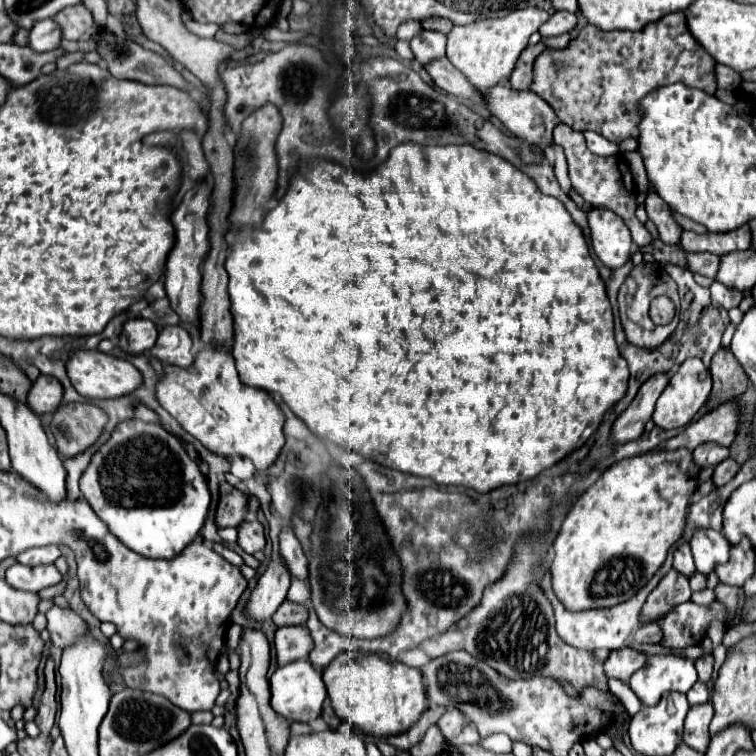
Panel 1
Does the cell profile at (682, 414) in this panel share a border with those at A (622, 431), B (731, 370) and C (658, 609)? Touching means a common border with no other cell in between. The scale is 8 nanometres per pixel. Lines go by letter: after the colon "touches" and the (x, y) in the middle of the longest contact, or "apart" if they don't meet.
A: touches (660, 395)
B: touches (711, 385)
C: apart

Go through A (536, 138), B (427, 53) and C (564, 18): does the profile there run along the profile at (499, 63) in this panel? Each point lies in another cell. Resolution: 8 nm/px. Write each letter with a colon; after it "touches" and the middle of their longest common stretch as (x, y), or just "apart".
A: touches (494, 85)
B: touches (446, 45)
C: touches (544, 23)

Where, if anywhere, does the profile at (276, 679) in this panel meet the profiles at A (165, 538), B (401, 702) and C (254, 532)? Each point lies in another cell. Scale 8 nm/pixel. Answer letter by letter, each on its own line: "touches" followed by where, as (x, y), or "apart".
A: apart
B: touches (324, 685)
C: apart

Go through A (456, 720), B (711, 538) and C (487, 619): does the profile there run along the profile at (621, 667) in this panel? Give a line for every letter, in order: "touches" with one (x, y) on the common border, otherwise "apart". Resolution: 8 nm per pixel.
A: apart
B: apart
C: touches (603, 670)

